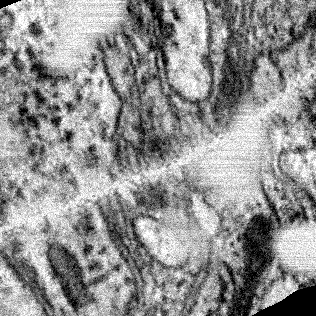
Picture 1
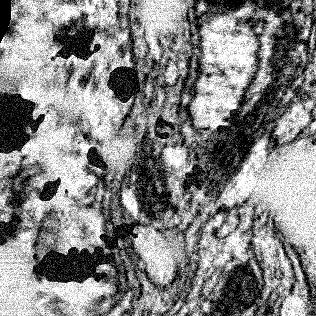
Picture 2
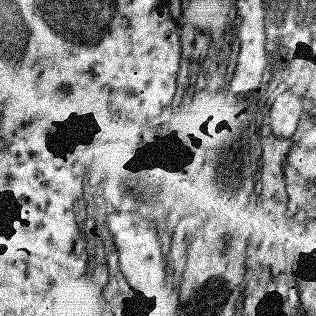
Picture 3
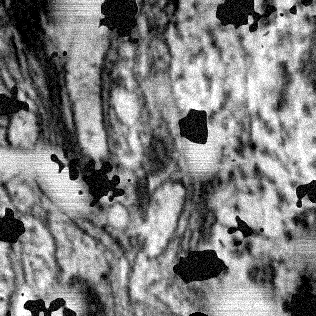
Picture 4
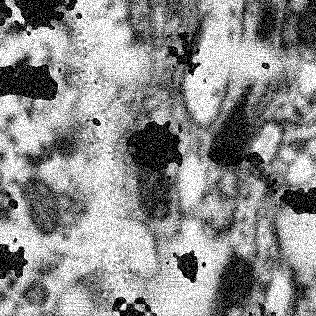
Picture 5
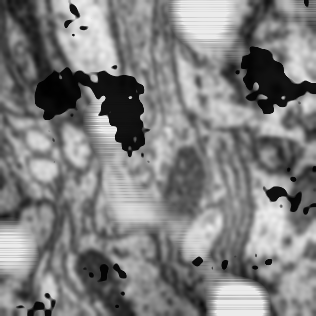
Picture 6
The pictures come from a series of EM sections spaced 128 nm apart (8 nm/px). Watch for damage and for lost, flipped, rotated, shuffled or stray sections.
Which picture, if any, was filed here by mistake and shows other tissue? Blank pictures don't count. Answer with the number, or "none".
none

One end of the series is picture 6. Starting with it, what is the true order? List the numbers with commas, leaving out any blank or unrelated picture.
6, 5, 1, 2, 4, 3

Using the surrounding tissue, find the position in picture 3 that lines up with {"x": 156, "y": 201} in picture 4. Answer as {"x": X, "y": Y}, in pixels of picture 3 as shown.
{"x": 134, "y": 229}

